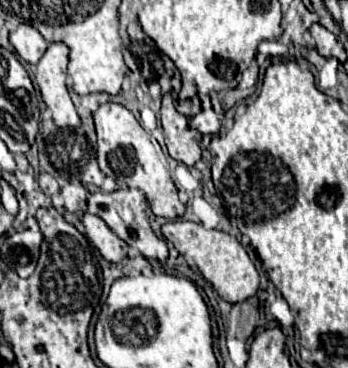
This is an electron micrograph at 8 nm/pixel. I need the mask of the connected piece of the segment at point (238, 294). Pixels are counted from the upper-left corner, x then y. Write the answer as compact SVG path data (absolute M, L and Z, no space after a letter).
M176 220L176 222L166 222L162 226L162 236L174 244L174 248L188 260L188 264L194 262L198 266L202 276L214 286L214 290L224 300L234 304L256 294L258 270L248 258L242 244L232 234L220 232L220 230L206 230L202 224L196 224L196 222Z

